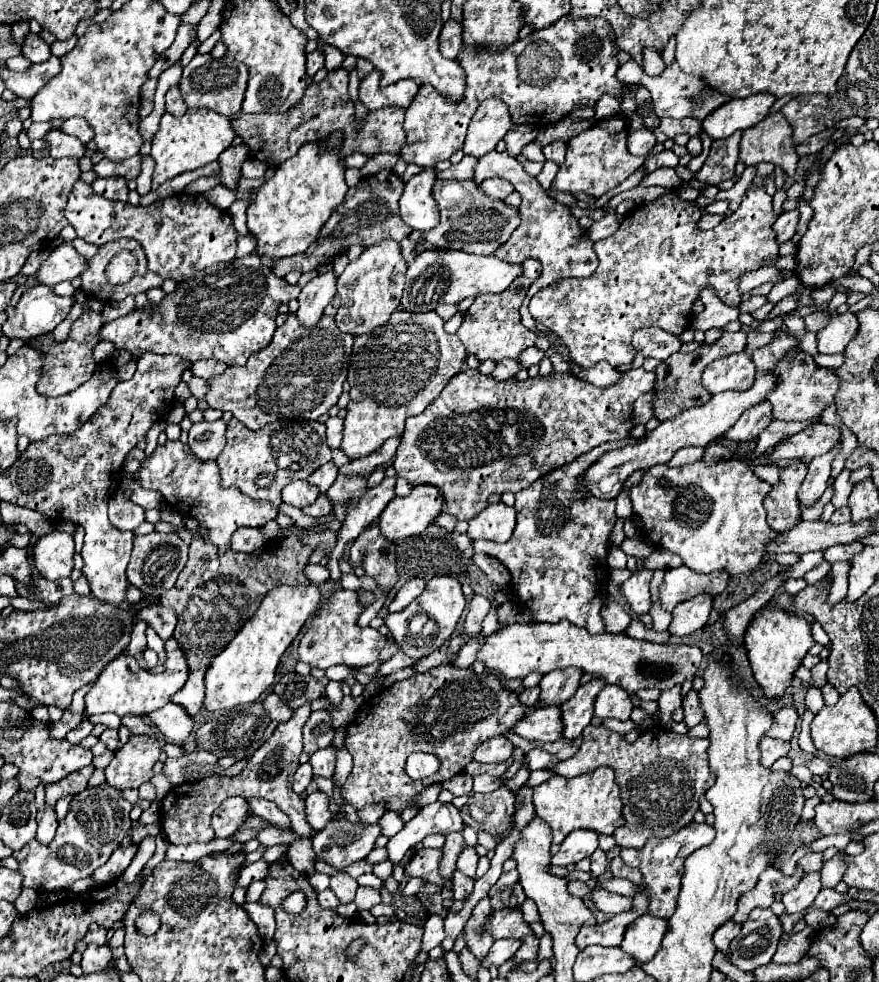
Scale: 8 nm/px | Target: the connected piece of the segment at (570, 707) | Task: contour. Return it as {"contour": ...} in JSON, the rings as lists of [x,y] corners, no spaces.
{"contour":[[[602,678],[590,680],[588,684],[582,684],[574,698],[564,702],[562,708],[562,722],[564,722],[564,738],[572,740],[582,734],[582,730],[590,724],[594,716],[594,698],[602,690],[606,682]]]}

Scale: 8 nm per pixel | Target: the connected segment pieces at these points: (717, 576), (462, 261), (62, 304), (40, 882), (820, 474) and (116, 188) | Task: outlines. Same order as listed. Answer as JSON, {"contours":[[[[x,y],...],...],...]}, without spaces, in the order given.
{"contours":[[[[678,566],[666,570],[664,582],[660,586],[660,608],[672,612],[678,604],[690,600],[696,594],[720,594],[728,584],[728,574],[714,572],[714,574],[694,574],[688,566]]],[[[426,250],[408,266],[400,308],[406,312],[430,312],[438,304],[458,304],[468,296],[504,292],[518,274],[522,274],[520,264],[508,264],[494,256],[476,256],[462,250]]],[[[34,286],[22,294],[14,312],[2,326],[8,338],[38,338],[52,332],[70,312],[72,298],[56,296],[48,286]]],[[[102,784],[96,788],[86,788],[82,794],[76,794],[70,802],[68,816],[58,822],[56,836],[50,846],[42,846],[36,840],[26,844],[22,850],[12,856],[18,860],[24,888],[34,888],[36,892],[54,892],[70,886],[78,878],[88,878],[102,862],[106,862],[114,848],[120,846],[124,834],[132,826],[130,820],[132,804],[126,802],[120,790]]],[[[838,442],[838,446],[834,450],[830,450],[830,454],[822,454],[822,456],[814,458],[808,464],[808,474],[806,474],[806,478],[804,478],[804,482],[802,482],[800,490],[798,490],[800,506],[802,504],[814,504],[822,496],[822,492],[828,486],[832,460],[834,460],[834,456],[838,454],[840,448],[842,448],[842,442]]],[[[110,176],[110,178],[96,178],[92,182],[92,190],[104,198],[110,200],[122,200],[128,202],[128,182],[122,176]]]]}

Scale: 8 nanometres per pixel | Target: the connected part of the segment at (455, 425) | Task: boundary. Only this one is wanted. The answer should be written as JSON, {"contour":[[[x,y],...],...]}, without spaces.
{"contour":[[[468,368],[450,378],[440,396],[422,414],[406,420],[406,430],[394,456],[394,468],[400,478],[406,478],[412,484],[436,486],[444,496],[444,510],[458,520],[470,520],[488,506],[490,494],[516,494],[540,476],[576,460],[598,444],[628,440],[634,430],[634,400],[650,390],[654,390],[654,372],[644,368],[628,370],[624,378],[610,388],[598,388],[568,372],[554,372],[524,382],[516,378],[498,382]]]}

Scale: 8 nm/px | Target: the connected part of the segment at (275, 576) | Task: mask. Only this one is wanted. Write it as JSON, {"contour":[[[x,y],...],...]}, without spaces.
{"contour":[[[198,534],[192,536],[192,544],[190,544],[190,554],[188,554],[188,562],[184,566],[184,570],[180,572],[176,584],[172,590],[168,590],[166,594],[162,594],[160,604],[168,606],[176,612],[178,624],[174,630],[174,638],[180,646],[180,650],[186,656],[188,662],[188,680],[184,684],[182,690],[178,690],[178,694],[174,694],[172,702],[180,704],[186,708],[186,712],[190,716],[194,716],[204,702],[204,676],[206,670],[210,666],[210,662],[214,660],[216,654],[220,654],[228,642],[236,636],[236,632],[246,624],[248,618],[254,616],[254,610],[258,610],[262,598],[278,584],[290,584],[290,586],[300,586],[300,584],[308,584],[306,576],[304,576],[304,566],[308,562],[308,556],[312,554],[312,548],[306,548],[300,544],[300,540],[296,536],[286,536],[286,538],[276,538],[274,542],[266,542],[262,546],[262,550],[254,550],[250,554],[236,554],[232,550],[226,550],[224,554],[218,552],[218,546],[204,542]]]}

